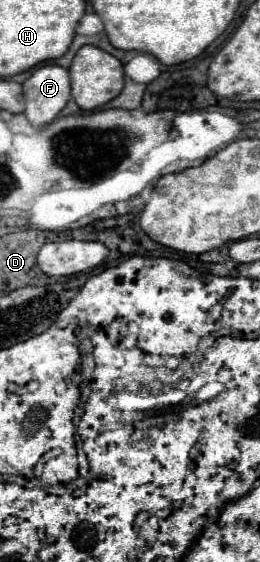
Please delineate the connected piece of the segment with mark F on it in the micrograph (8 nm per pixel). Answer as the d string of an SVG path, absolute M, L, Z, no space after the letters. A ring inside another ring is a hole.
M56 64L40 66L22 84L26 118L32 126L44 126L52 122L70 100L70 74Z

